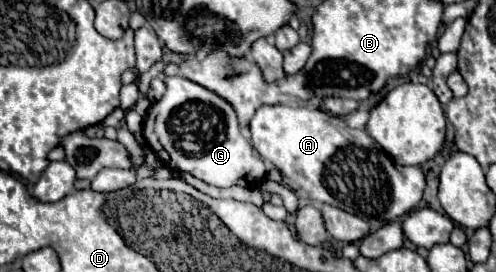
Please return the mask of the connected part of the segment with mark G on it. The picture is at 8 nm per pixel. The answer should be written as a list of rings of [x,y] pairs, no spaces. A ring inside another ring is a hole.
[[[166,77],[164,83],[166,93],[148,109],[142,131],[158,159],[174,173],[186,171],[214,187],[260,185],[266,179],[266,165],[242,135],[232,105],[186,77]]]

